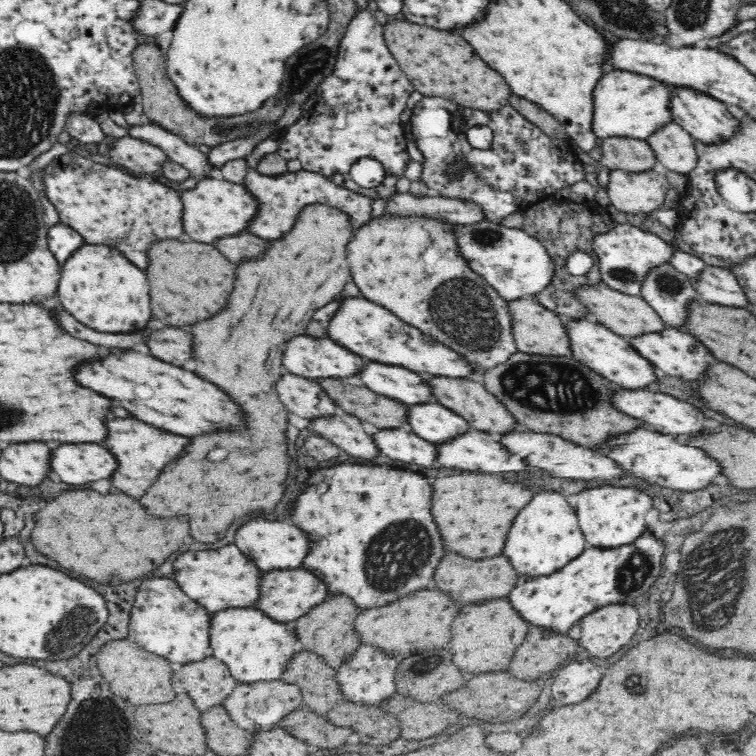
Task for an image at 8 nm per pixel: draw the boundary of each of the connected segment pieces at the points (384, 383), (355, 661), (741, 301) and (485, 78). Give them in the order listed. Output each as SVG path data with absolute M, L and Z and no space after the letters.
M368 364L368 372L362 376L364 384L378 394L406 402L406 404L428 404L434 402L434 390L428 382L408 368L396 368L388 364Z
M362 644L352 654L352 658L336 670L336 684L338 684L340 692L346 696L345 700L354 704L376 706L392 694L396 666L398 666L398 662L394 658L388 658L380 648L372 648L372 646Z
M707 265L700 272L700 278L694 284L700 292L700 301L704 296L704 300L708 300L708 303L712 304L734 306L734 308L750 306L748 294L740 286L740 282L732 270Z
M398 19L383 26L384 38L390 52L396 57L401 70L414 82L414 88L424 96L448 98L458 106L482 112L494 112L509 105L512 88L494 68L490 68L478 56L476 48L466 42L462 34L458 36L458 32L442 32Z

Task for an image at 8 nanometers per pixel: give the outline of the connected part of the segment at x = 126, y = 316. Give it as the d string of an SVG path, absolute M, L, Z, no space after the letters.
M84 244L62 264L58 286L60 300L82 324L102 332L142 330L150 320L148 276L120 250L106 244Z

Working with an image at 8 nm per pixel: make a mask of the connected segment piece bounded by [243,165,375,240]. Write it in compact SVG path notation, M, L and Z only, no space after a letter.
M251 165L243 184L260 199L260 210L256 215L256 224L252 224L252 234L262 236L264 240L280 240L288 232L292 232L294 224L298 222L298 216L304 212L306 206L312 206L312 204L321 204L342 211L345 216L348 216L352 230L358 230L360 226L372 220L372 203L375 199L337 185L318 172L302 169L298 172L288 172L282 176L272 177L260 174Z

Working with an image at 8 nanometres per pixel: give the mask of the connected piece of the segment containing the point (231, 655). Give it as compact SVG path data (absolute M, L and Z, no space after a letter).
M228 608L224 612L214 614L212 620L210 620L210 648L212 648L212 656L222 660L230 668L230 674L234 676L236 682L278 680L282 676L286 664L294 656L294 650L292 650L294 642L296 642L294 632L288 630L284 624L278 624L278 622L270 620L262 610L254 610L254 608Z

